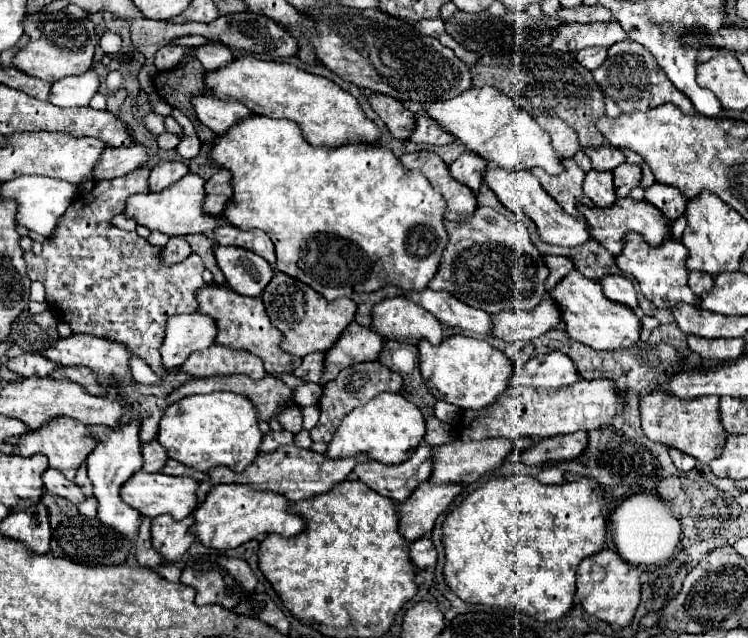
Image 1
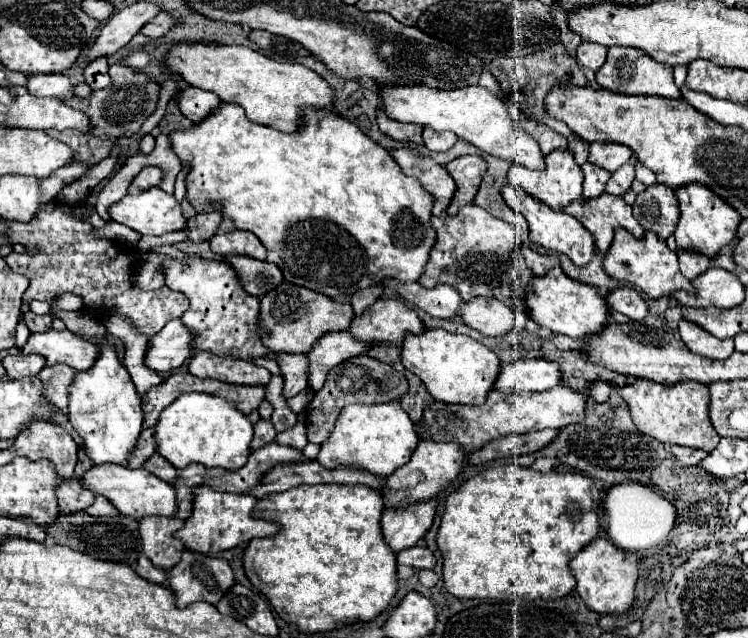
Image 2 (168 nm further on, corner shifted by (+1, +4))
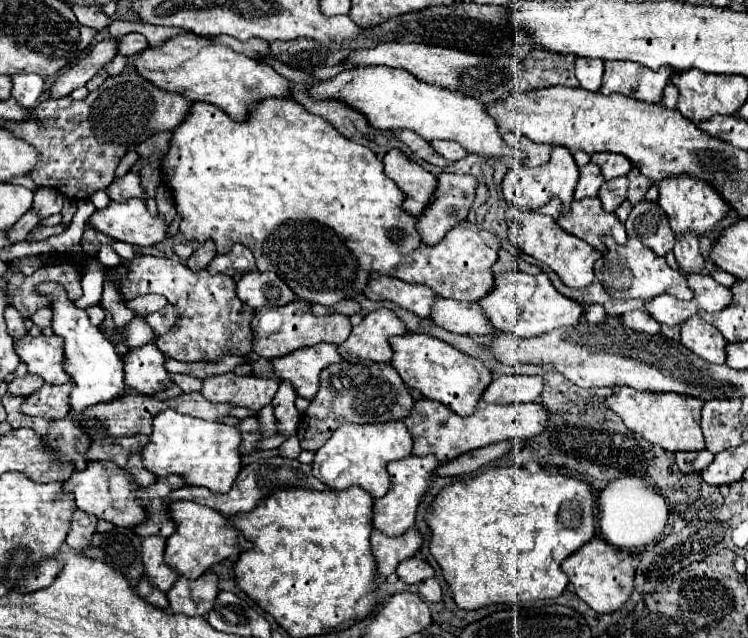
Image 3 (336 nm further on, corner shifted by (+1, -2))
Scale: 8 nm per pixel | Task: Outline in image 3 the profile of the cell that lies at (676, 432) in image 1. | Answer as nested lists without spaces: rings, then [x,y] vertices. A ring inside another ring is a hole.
[[[619,387],[611,397],[605,399],[605,405],[615,411],[623,423],[647,439],[651,445],[659,445],[665,451],[703,451],[705,439],[701,435],[701,407],[703,401],[679,393],[651,393],[637,391],[629,387]]]

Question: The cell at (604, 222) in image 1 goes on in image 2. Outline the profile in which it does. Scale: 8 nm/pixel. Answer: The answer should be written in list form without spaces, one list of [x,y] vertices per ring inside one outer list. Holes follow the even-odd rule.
[[[601,193],[599,197],[587,199],[583,203],[567,205],[563,207],[563,211],[573,215],[595,237],[595,243],[601,253],[609,249],[613,231],[617,227],[627,229],[633,237],[643,237],[645,233],[623,197],[615,197],[609,193]]]

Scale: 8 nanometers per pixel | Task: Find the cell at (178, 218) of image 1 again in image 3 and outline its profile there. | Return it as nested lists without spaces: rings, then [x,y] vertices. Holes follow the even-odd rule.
[[[127,199],[123,203],[111,201],[105,209],[89,217],[91,227],[105,235],[137,247],[157,245],[167,239],[169,225],[161,213],[151,215],[143,199]]]

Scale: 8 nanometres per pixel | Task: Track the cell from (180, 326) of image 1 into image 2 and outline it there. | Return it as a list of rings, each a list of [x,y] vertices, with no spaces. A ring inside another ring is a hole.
[[[179,319],[169,321],[157,335],[151,337],[145,353],[145,365],[157,373],[169,373],[193,355],[193,335],[183,329]]]

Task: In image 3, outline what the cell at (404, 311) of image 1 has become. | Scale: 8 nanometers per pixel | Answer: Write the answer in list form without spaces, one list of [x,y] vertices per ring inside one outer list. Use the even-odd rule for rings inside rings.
[[[377,309],[363,317],[359,325],[353,327],[349,339],[339,345],[339,353],[349,359],[363,359],[373,363],[389,363],[393,357],[393,349],[389,345],[389,337],[405,335],[405,323],[391,309]]]

